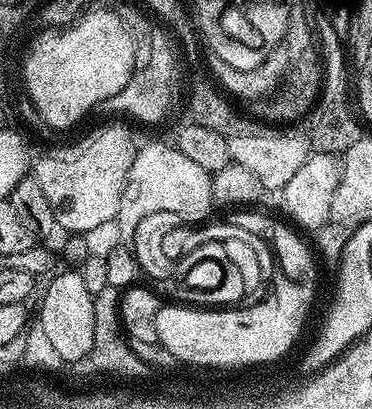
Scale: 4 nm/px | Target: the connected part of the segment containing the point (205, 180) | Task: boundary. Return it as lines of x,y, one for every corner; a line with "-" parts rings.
149,143
138,146
137,155
133,158
131,169
127,173
127,181
123,185
123,197
119,197
119,209
115,220
115,227
125,234
125,237
132,236
136,227
142,226
143,217
151,213
175,213
182,224
201,223
212,211
215,211
213,194
211,193
211,181
213,176
207,169
195,165
188,157
183,157
179,149
172,143

